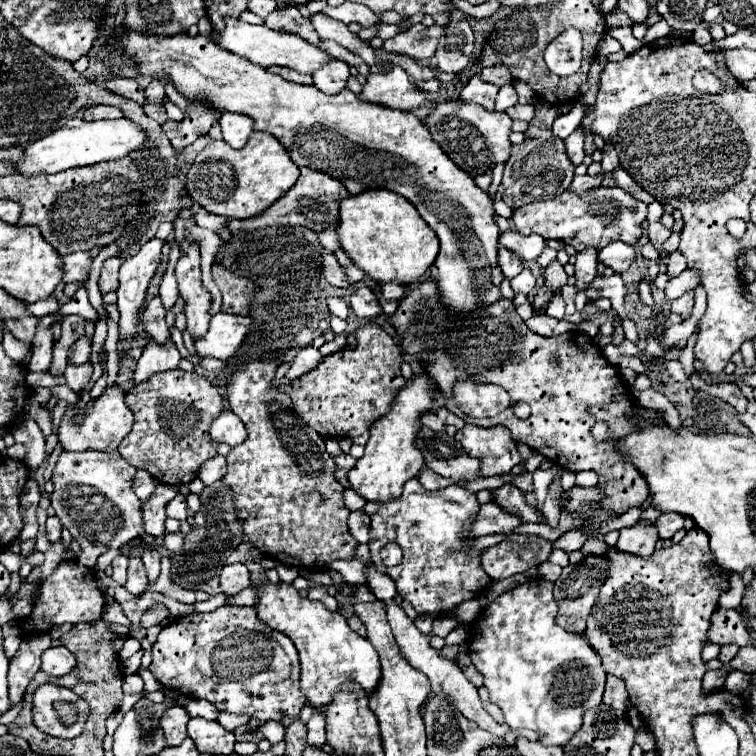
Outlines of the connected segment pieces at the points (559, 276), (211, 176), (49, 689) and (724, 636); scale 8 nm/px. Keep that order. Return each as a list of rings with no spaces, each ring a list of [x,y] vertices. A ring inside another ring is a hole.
[[[557,259],[547,265],[543,277],[545,277],[545,283],[543,283],[543,287],[539,289],[539,293],[537,293],[535,299],[533,299],[535,311],[537,311],[537,309],[543,309],[543,307],[551,301],[551,297],[557,295],[557,293],[561,291],[561,287],[567,285],[567,273],[565,273],[563,265],[561,265]]]
[[[253,131],[243,149],[233,149],[225,141],[211,141],[187,173],[187,191],[191,199],[209,213],[229,219],[249,219],[283,197],[283,193],[295,185],[297,177],[299,167],[291,163],[285,147],[273,135]]]
[[[45,683],[41,687],[35,689],[33,693],[33,723],[37,729],[41,729],[43,733],[51,735],[51,737],[59,737],[59,739],[73,739],[77,737],[87,721],[89,715],[89,707],[87,701],[77,697],[73,691],[69,691],[67,687],[61,685],[53,685],[53,683]],[[55,701],[69,701],[77,707],[79,711],[79,719],[77,723],[73,723],[71,727],[63,725],[53,709]]]
[[[719,607],[711,618],[707,643],[717,643],[717,645],[737,643],[739,647],[743,647],[743,645],[753,645],[753,639],[737,609]]]

